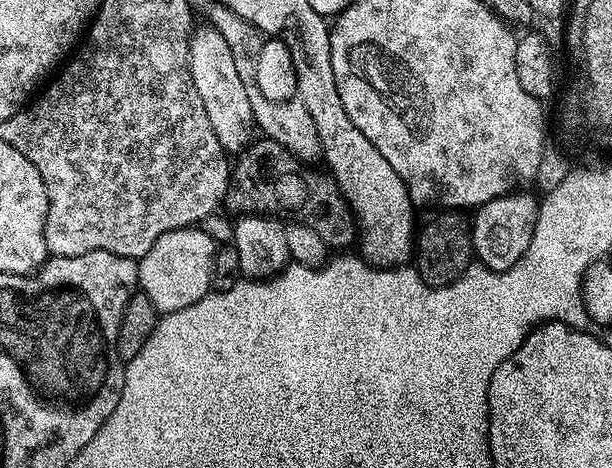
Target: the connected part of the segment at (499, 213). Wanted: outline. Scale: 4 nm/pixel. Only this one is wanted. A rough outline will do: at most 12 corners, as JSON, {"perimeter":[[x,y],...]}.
{"perimeter":[[510,192],[471,216],[474,257],[496,272],[531,246],[538,197]]}

